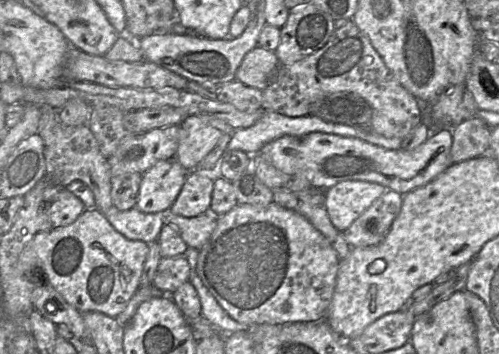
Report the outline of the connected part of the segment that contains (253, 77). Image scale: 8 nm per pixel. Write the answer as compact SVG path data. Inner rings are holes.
M257 46L243 58L236 71L235 80L263 91L278 68L279 61L275 52Z

